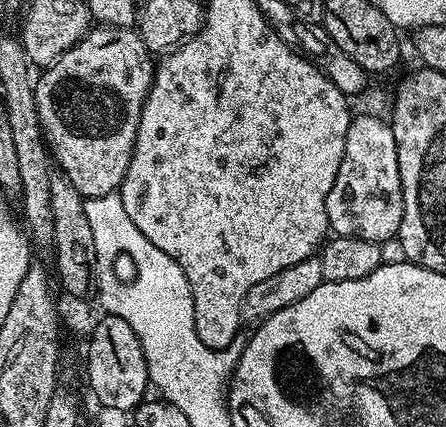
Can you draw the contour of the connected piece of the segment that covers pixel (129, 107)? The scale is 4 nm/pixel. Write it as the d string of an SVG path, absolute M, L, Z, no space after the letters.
M95 26L88 31L82 40L78 40L71 49L58 60L56 64L52 64L50 68L42 69L43 76L34 81L35 98L37 106L37 114L40 116L40 126L43 128L43 138L53 157L54 163L57 165L58 171L69 178L69 182L73 182L73 186L85 198L94 198L96 196L104 196L110 192L116 191L122 184L125 174L129 170L129 162L131 156L135 152L135 139L137 138L137 128L141 122L141 112L147 101L147 95L151 89L151 78L153 75L153 59L152 53L145 46L138 31L134 27L130 28L109 28L106 26Z

